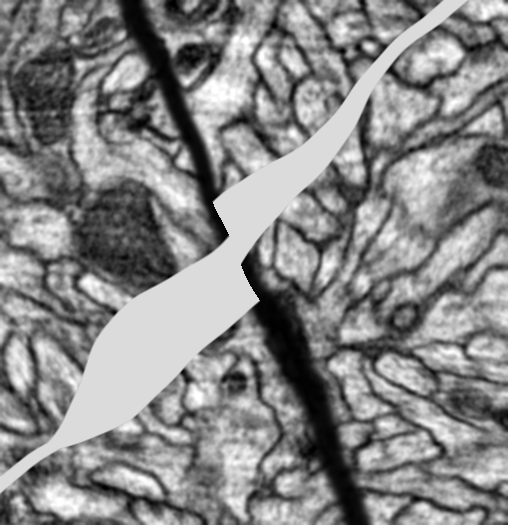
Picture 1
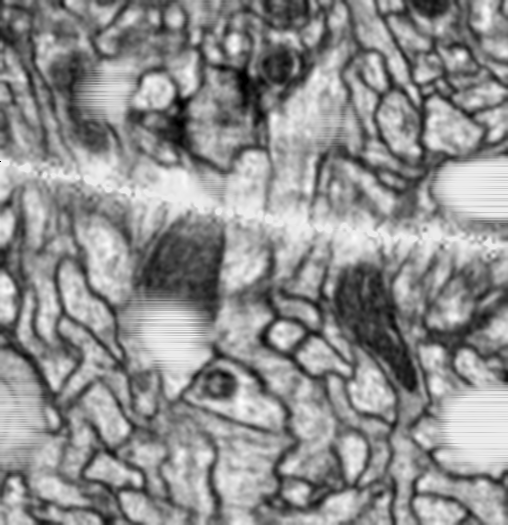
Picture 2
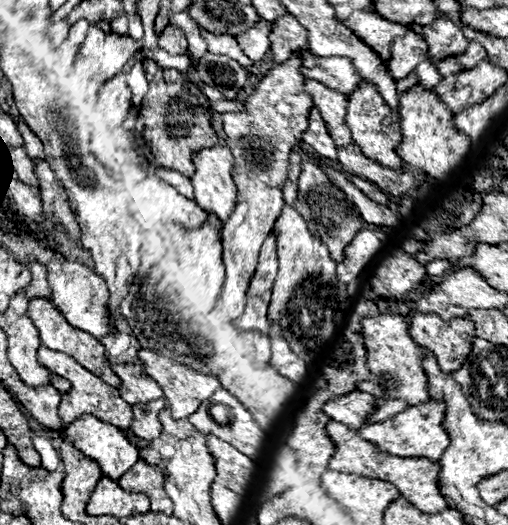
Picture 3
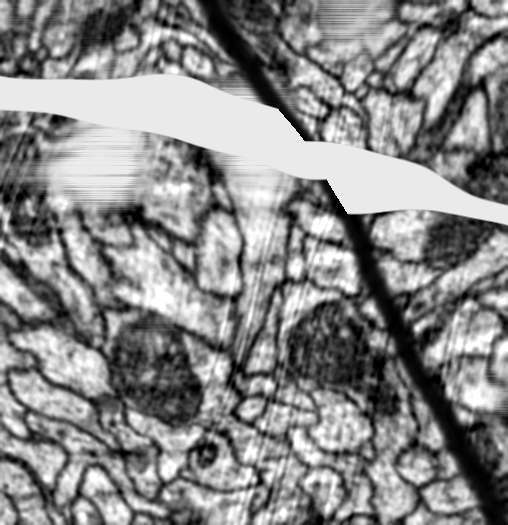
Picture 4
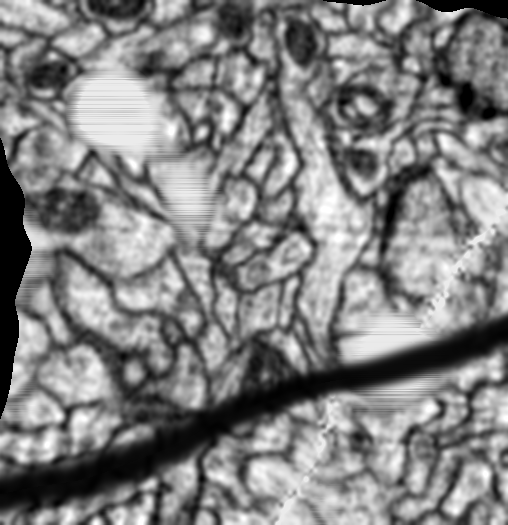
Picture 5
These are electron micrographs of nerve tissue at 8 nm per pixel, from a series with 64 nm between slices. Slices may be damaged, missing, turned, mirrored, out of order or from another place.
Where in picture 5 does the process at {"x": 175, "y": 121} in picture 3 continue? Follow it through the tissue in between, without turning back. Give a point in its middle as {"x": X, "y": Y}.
{"x": 421, "y": 231}

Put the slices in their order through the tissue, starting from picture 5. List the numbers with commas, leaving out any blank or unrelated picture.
5, 1, 4, 2, 3

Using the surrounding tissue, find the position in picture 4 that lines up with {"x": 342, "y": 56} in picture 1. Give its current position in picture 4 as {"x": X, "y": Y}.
{"x": 354, "y": 95}

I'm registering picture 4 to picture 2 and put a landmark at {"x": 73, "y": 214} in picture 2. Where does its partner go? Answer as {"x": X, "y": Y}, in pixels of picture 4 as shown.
{"x": 5, "y": 325}

